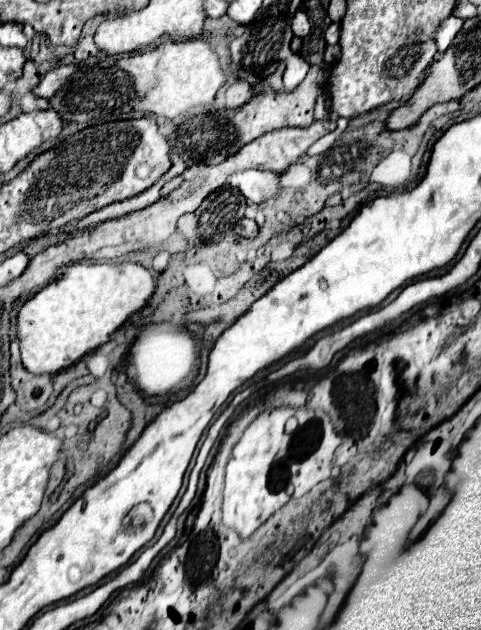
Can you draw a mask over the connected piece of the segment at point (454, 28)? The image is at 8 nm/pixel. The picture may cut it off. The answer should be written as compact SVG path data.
M450 16L450 18L446 18L446 20L440 24L438 32L434 34L436 44L438 44L438 54L442 54L442 52L450 46L450 42L454 40L454 36L456 36L456 32L460 30L462 24L464 24L464 20L462 20L462 18L456 18L456 16Z

